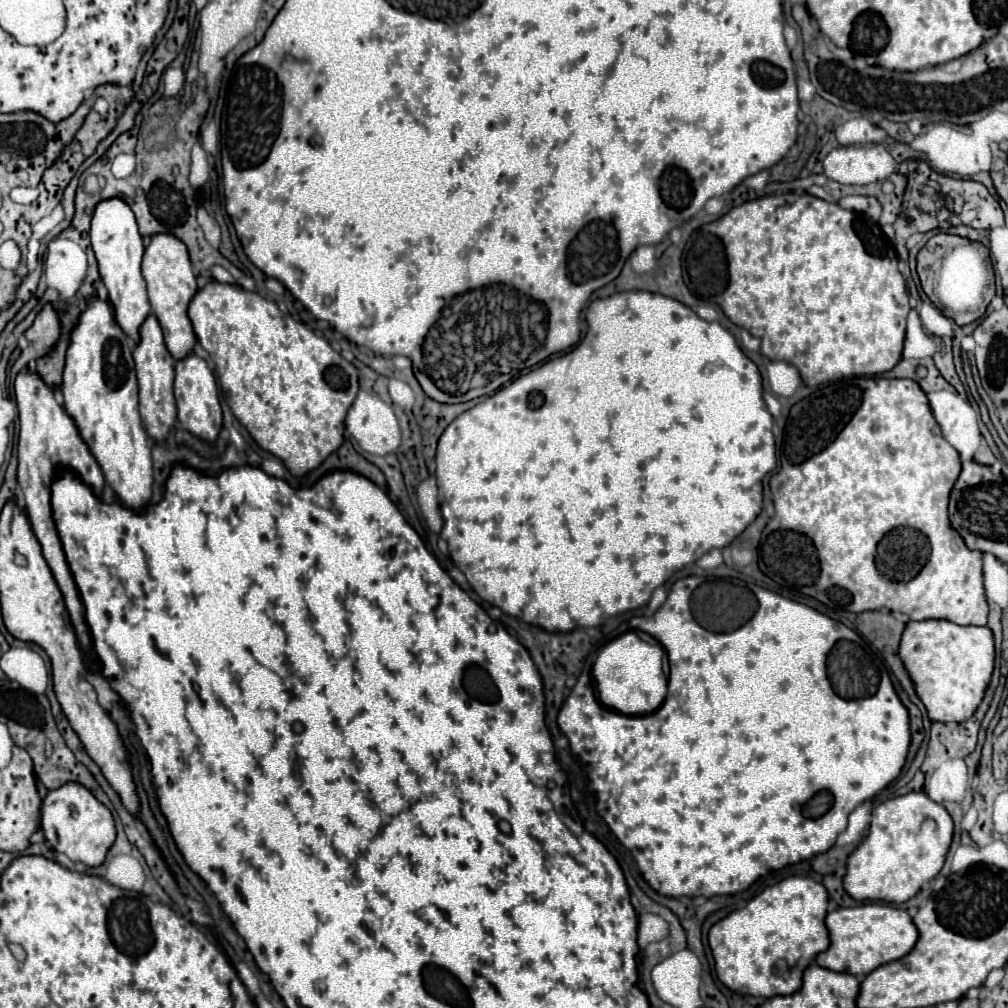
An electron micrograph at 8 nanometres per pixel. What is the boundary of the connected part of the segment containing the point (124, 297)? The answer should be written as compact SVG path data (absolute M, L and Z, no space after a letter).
M115 196L109 200L101 200L95 206L95 214L91 220L91 246L99 262L99 274L109 292L109 300L115 308L115 318L123 332L137 340L137 326L141 326L151 308L145 292L145 280L141 276L143 238L139 234L135 214L123 198Z

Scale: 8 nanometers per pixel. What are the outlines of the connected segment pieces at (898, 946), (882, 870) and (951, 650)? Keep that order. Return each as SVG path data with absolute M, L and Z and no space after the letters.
M861 904L855 908L839 908L825 918L829 930L829 948L815 956L815 962L833 972L847 972L857 978L867 976L881 964L903 958L917 942L917 928L909 914L887 904Z
M909 792L891 798L873 810L867 836L847 858L843 886L855 900L883 900L903 904L913 898L923 882L929 882L943 868L953 838L953 820L947 810L923 792Z
M921 620L909 622L903 630L901 644L899 644L899 658L909 672L915 692L927 708L927 714L935 722L965 722L973 716L977 706L983 700L985 688L989 686L989 678L993 672L995 662L995 648L993 648L993 634L987 626L959 626L949 620Z

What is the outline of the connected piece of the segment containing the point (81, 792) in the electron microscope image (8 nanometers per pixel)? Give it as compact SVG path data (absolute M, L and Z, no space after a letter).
M67 782L61 788L47 792L41 804L41 830L51 848L67 854L69 860L87 866L99 866L115 842L115 822L111 812L77 782Z

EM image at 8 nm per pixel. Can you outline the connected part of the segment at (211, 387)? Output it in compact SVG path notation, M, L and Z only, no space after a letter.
M191 352L185 358L175 362L175 400L177 400L179 422L195 436L199 436L207 442L213 442L217 438L217 432L223 422L219 396L217 396L217 382L215 382L213 372L209 370L207 362L201 356L197 356L195 352Z

